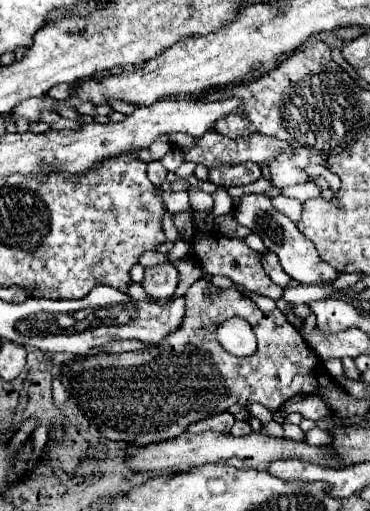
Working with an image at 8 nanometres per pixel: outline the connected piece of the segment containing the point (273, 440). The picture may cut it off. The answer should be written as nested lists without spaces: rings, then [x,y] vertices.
[[[204,431],[204,433],[190,433],[176,439],[168,439],[162,443],[154,443],[148,447],[138,449],[136,453],[128,451],[130,465],[144,473],[144,471],[170,471],[170,469],[184,469],[188,465],[206,465],[206,463],[226,463],[228,459],[238,457],[244,461],[244,467],[250,469],[266,469],[268,463],[278,459],[298,459],[308,463],[318,463],[322,467],[344,467],[338,455],[334,455],[332,447],[328,445],[308,445],[306,441],[292,441],[286,437],[270,437],[264,433],[250,433],[244,437],[234,437],[230,433],[218,433],[218,431]]]

